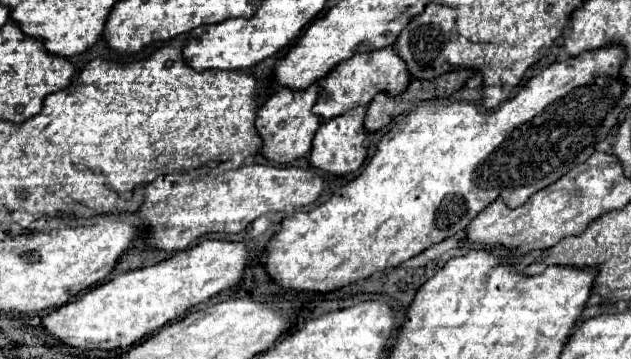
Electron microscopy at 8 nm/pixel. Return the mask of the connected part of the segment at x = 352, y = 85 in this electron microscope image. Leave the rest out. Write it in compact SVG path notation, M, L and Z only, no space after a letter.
M394 46L354 54L350 60L344 60L336 68L332 68L330 74L324 78L324 98L316 102L316 114L320 114L324 120L330 120L334 116L348 112L354 106L368 104L382 90L388 90L390 94L400 94L408 88L408 84L410 84L408 66L398 56Z

